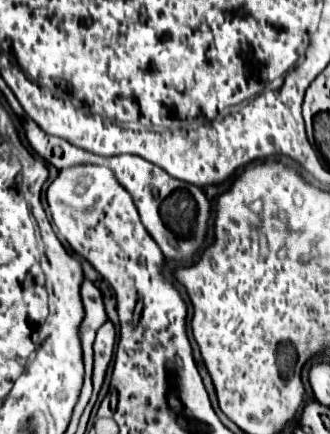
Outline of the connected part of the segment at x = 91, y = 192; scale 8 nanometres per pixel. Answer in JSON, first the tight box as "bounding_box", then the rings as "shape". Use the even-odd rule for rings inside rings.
{"bounding_box":[46,165,184,315],"shape":[[[74,165],[60,169],[58,177],[50,183],[46,197],[48,218],[57,237],[66,239],[74,253],[88,259],[94,269],[112,285],[112,289],[114,285],[120,285],[116,281],[128,279],[132,281],[134,289],[146,289],[146,295],[140,297],[144,309],[148,309],[148,305],[158,309],[164,301],[164,307],[170,307],[164,311],[166,315],[172,313],[174,303],[178,303],[178,307],[184,303],[174,285],[162,275],[164,255],[142,225],[132,195],[116,181],[110,169],[98,165]],[[76,189],[84,189],[84,193],[78,195]]]}

